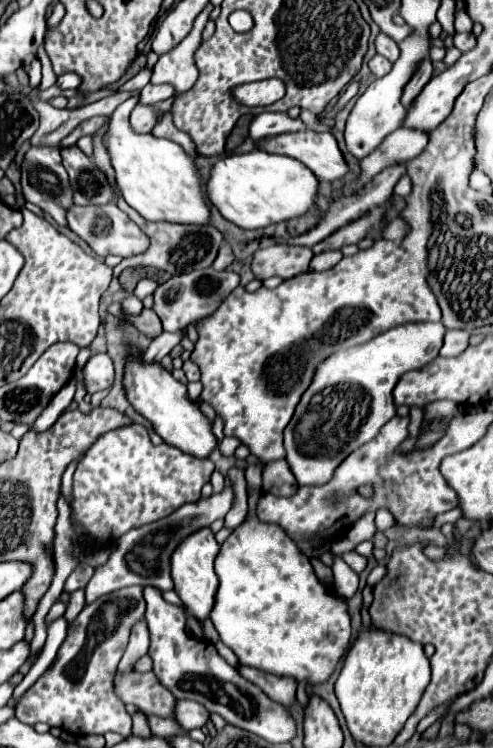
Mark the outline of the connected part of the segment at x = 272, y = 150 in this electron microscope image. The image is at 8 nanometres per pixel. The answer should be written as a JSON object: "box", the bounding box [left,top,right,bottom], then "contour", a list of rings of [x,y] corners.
{"box":[254,130,348,182],"contour":[[[300,130],[300,132],[290,132],[290,134],[278,134],[278,136],[266,136],[260,140],[254,140],[258,150],[264,150],[268,154],[284,154],[290,156],[298,162],[302,162],[306,168],[312,170],[312,174],[320,182],[332,182],[342,178],[348,172],[348,166],[342,158],[342,152],[336,144],[336,138],[330,132],[314,132],[314,130]]]}

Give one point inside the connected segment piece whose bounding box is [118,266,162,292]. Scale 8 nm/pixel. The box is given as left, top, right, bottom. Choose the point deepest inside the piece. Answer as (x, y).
(128, 278)

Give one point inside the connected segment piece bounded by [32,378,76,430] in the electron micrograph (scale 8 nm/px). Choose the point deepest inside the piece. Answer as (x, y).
(60, 402)

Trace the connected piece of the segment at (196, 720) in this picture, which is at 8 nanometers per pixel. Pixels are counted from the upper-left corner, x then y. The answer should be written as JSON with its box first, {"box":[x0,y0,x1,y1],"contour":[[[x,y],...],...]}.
{"box":[174,700,210,732],"contour":[[[176,700],[174,706],[174,720],[180,724],[180,728],[184,726],[186,732],[190,732],[192,728],[202,728],[208,720],[210,712],[204,710],[204,706],[192,702],[192,700]]]}

